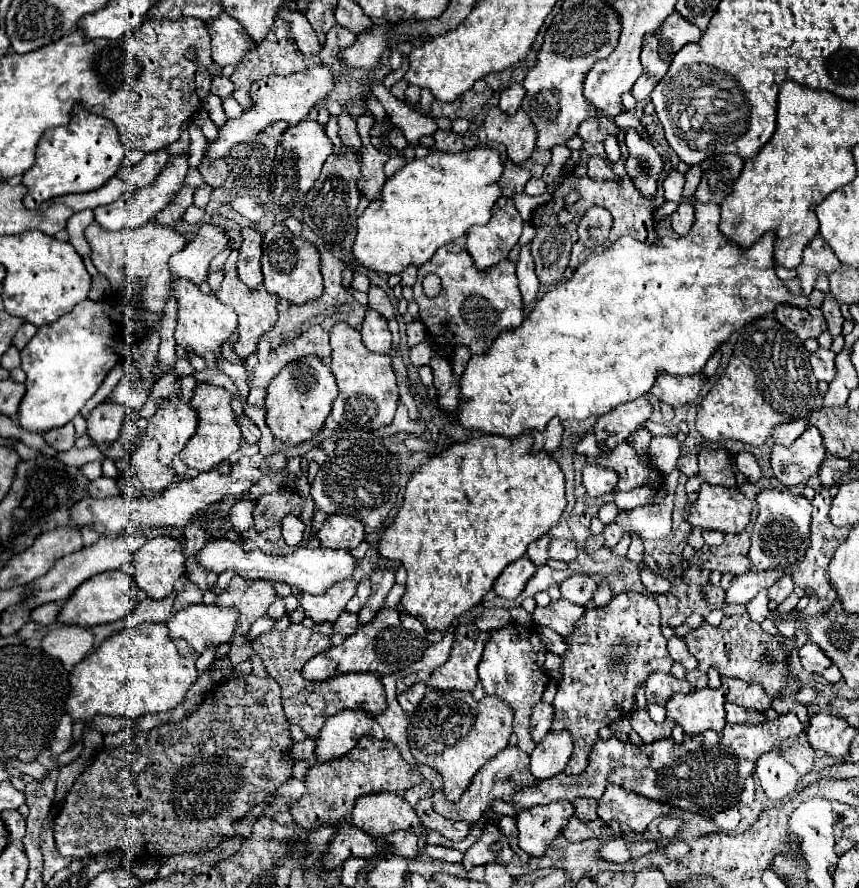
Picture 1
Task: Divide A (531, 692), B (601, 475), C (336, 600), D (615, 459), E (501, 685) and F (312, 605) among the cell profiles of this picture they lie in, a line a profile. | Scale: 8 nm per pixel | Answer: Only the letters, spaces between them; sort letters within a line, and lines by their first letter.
A E
B
C F
D

